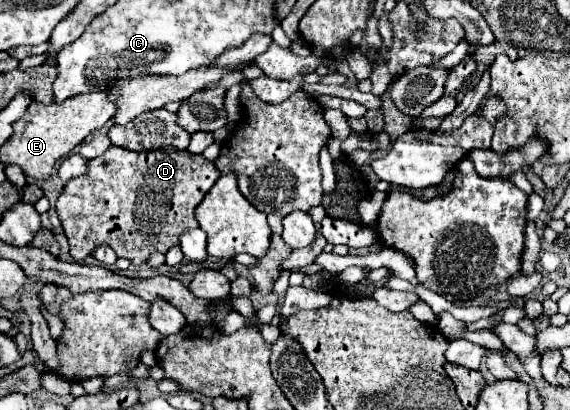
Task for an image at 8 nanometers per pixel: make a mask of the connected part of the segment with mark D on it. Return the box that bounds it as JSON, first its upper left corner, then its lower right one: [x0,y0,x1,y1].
[57,147,219,265]

